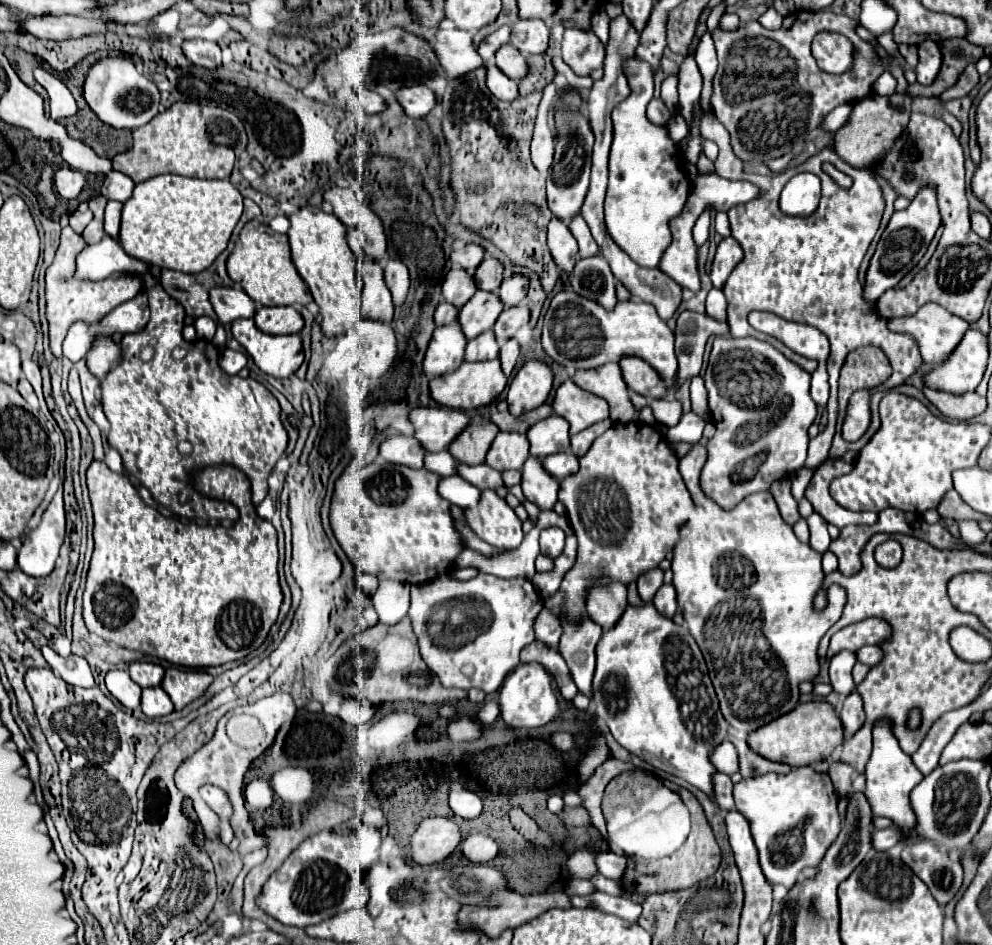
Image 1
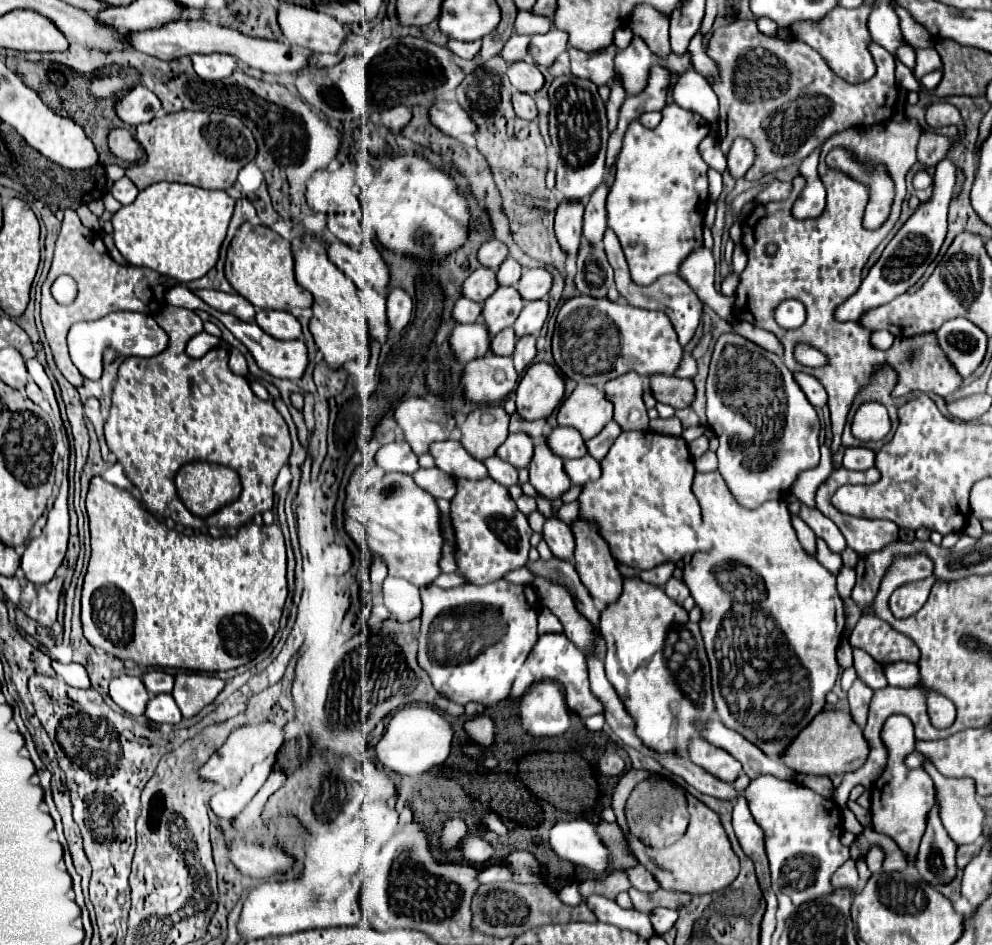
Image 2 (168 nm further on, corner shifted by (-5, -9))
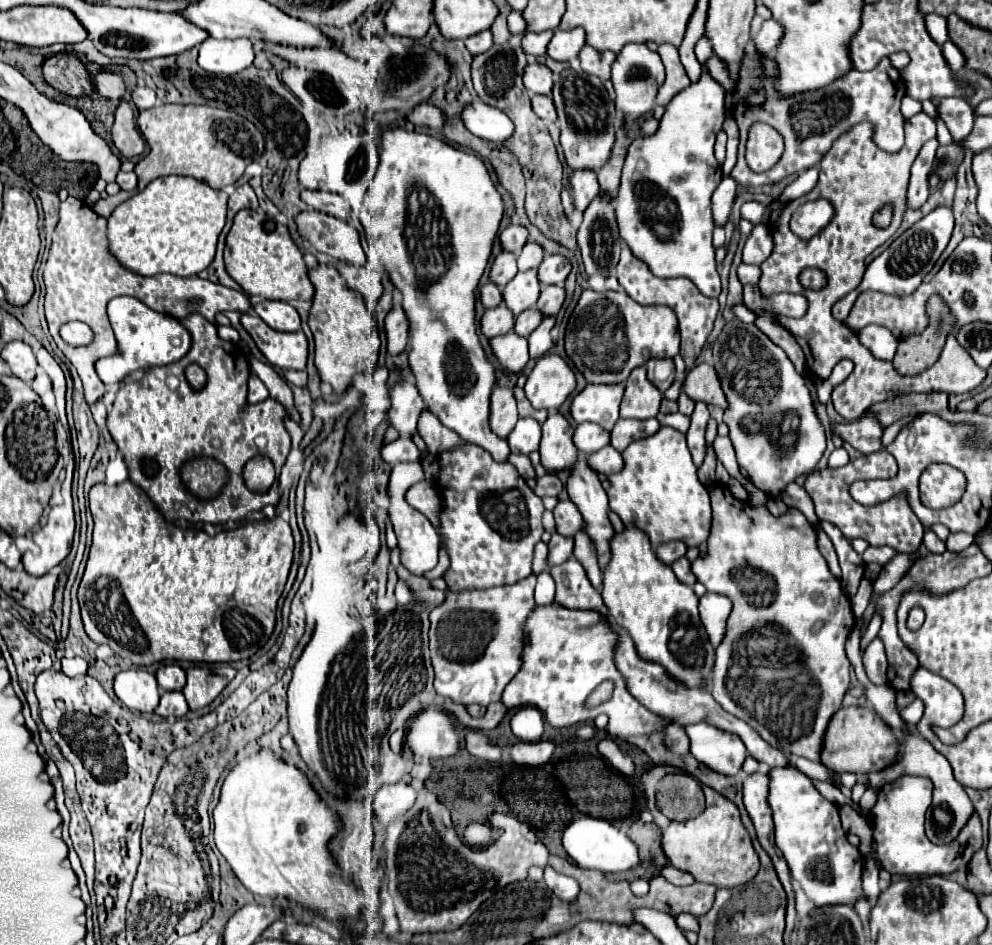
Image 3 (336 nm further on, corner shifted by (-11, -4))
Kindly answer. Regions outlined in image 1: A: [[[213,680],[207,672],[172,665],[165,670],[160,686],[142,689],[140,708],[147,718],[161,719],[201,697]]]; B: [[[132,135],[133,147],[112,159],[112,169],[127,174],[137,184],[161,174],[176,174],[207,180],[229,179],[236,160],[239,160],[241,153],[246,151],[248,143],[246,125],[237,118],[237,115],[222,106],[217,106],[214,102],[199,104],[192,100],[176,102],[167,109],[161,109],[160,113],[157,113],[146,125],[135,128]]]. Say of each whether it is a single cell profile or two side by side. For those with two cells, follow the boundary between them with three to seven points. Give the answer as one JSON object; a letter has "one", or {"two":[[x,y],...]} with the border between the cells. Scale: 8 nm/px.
{"A":{"two":[[160,684],[168,695],[174,709]]},"B":"one"}

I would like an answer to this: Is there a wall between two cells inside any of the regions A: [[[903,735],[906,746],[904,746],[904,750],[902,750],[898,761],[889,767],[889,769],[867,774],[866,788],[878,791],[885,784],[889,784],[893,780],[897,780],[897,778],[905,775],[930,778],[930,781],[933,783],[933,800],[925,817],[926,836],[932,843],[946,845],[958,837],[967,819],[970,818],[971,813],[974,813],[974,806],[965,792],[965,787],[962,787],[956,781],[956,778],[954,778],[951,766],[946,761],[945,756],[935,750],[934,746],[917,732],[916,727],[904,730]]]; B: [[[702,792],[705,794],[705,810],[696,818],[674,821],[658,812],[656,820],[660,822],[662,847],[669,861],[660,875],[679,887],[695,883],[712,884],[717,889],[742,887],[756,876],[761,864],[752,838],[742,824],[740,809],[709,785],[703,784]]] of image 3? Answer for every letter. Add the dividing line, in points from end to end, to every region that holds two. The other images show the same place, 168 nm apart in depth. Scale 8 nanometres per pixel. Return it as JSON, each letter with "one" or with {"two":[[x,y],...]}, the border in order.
{"A":"one","B":{"two":[[669,865],[671,864],[687,871],[697,882]]}}

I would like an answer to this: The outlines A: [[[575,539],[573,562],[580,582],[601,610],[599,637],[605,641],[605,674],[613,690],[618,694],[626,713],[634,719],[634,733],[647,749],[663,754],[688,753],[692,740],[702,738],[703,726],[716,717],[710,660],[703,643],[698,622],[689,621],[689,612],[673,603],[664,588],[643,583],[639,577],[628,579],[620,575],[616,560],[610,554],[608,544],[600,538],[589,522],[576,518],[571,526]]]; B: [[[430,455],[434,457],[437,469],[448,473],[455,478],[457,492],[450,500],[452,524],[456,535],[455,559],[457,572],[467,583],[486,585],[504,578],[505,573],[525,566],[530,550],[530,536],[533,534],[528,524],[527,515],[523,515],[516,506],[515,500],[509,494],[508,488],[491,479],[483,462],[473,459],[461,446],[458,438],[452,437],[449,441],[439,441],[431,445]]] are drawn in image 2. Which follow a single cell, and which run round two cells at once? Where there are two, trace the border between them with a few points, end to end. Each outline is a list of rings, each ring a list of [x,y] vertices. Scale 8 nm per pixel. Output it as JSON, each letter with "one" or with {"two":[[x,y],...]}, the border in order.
{"A":{"two":[[623,578],[619,598],[601,610]]},"B":{"two":[[488,477],[480,478],[476,481],[468,478],[455,479]]}}

